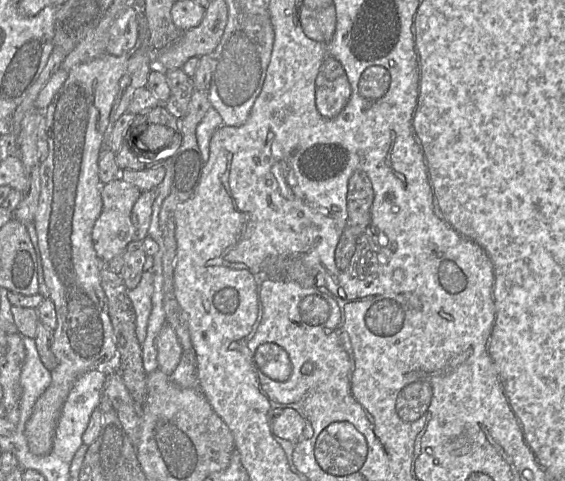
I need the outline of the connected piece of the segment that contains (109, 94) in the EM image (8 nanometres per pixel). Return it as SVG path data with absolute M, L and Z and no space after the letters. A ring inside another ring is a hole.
M105 53L74 66L68 71L67 79L43 112L49 152L40 165L40 195L34 224L42 256L45 284L56 309L57 326L53 331L52 351L57 359L57 366L51 371L51 384L36 401L25 428L28 447L37 456L51 452L63 404L75 381L92 370L116 371L117 347L108 313L108 300L100 279L100 271L106 263L99 259L94 249L92 230L103 208L101 190L104 184L99 178L99 156L101 149L104 148L104 134L118 94L120 79L127 69L128 59L129 54L115 56Z

